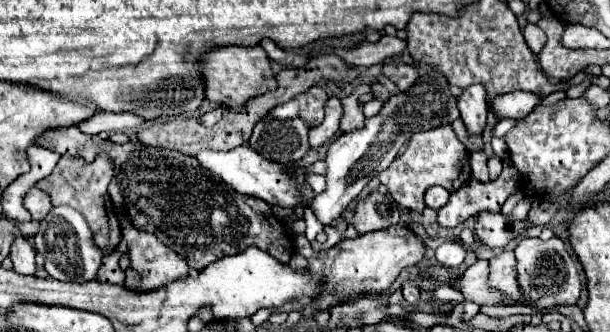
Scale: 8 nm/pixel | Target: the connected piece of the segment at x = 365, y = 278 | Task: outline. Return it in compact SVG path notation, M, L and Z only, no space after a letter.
M395 224L395 228L377 230L367 236L357 236L353 240L341 240L333 248L323 252L315 252L305 236L297 236L295 246L301 256L307 256L309 260L307 268L325 278L323 292L319 294L313 312L329 310L333 302L349 300L351 296L359 296L367 292L383 292L395 282L401 270L419 264L425 256L423 240L403 224Z

